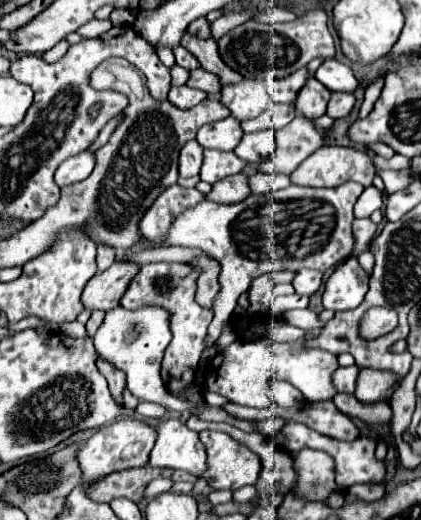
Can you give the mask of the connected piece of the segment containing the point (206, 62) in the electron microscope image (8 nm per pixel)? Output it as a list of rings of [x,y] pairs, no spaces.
[[[184,33],[182,41],[180,41],[182,47],[186,47],[202,65],[202,69],[218,75],[220,79],[220,85],[228,85],[228,83],[240,83],[244,77],[236,75],[236,71],[228,69],[228,65],[220,59],[218,55],[218,47],[212,39],[198,39],[198,37],[192,37],[188,33]]]

